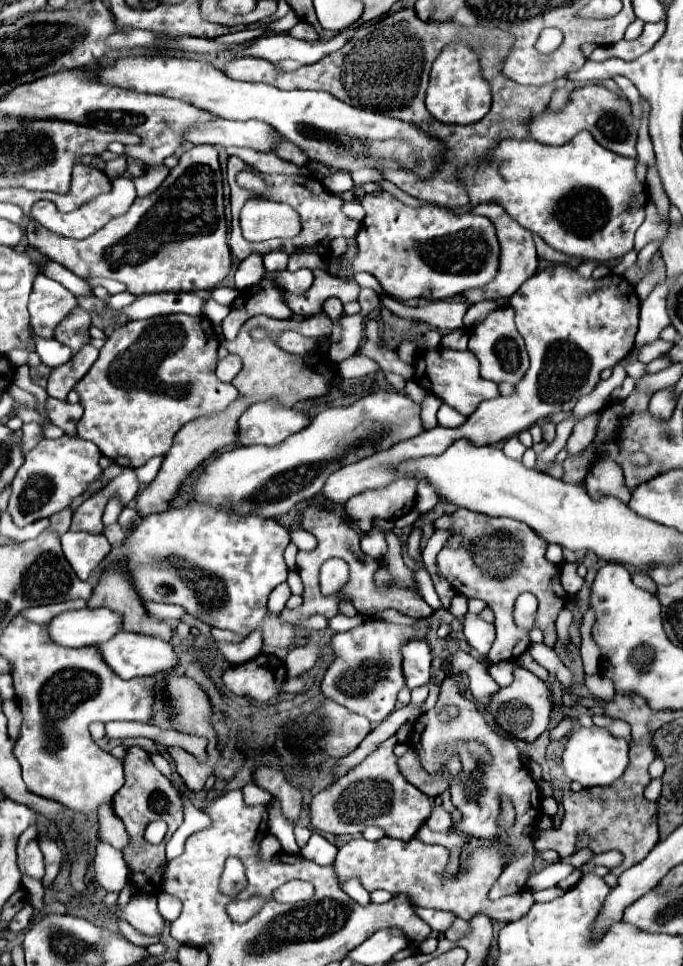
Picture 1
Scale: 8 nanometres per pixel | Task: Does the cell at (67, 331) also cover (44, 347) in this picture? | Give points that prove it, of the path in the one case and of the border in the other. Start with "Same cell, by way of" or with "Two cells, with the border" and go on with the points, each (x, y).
Two cells, with the border (53, 339), (60, 342), (60, 344), (65, 344), (66, 346), (68, 346), (68, 348), (70, 348), (70, 350), (72, 351), (72, 357)

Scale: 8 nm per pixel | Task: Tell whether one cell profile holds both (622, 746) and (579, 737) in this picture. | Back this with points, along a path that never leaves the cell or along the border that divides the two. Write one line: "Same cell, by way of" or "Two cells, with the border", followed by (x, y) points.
Same cell, by way of (601, 741)

